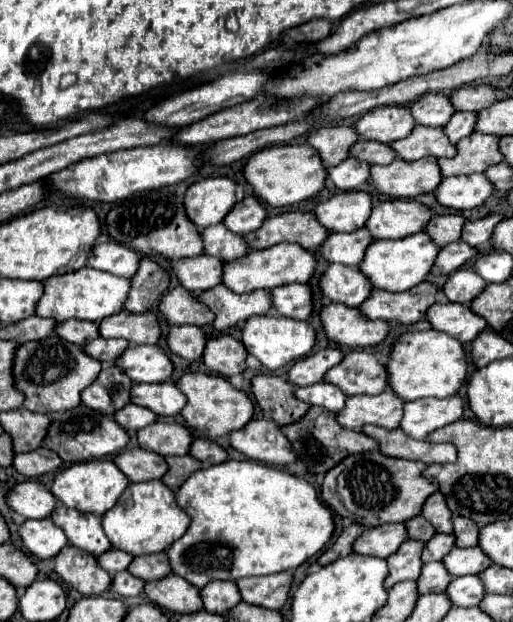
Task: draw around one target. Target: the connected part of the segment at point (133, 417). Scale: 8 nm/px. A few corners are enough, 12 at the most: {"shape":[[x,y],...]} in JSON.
{"shape":[[135,404],[115,412],[121,428],[139,430],[157,420],[151,410]]}

